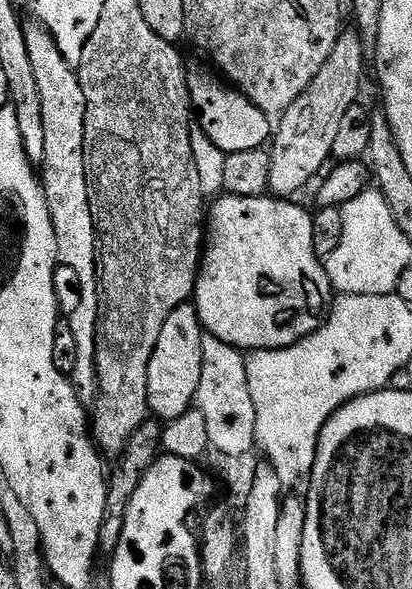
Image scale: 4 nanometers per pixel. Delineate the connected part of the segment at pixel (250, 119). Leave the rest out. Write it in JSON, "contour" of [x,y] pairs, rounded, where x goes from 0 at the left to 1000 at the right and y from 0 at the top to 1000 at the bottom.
{"contour":[[[461,114],[456,124],[459,171],[468,175],[476,209],[498,222],[502,234],[512,234],[512,241],[522,241],[522,248],[532,248],[532,255],[549,261],[643,251],[665,229],[665,205],[646,190],[612,177],[587,156],[549,146],[524,121],[500,115]]]}

